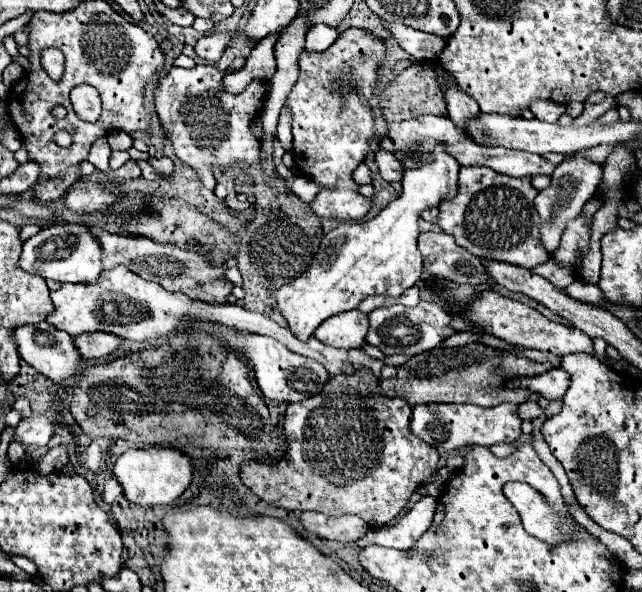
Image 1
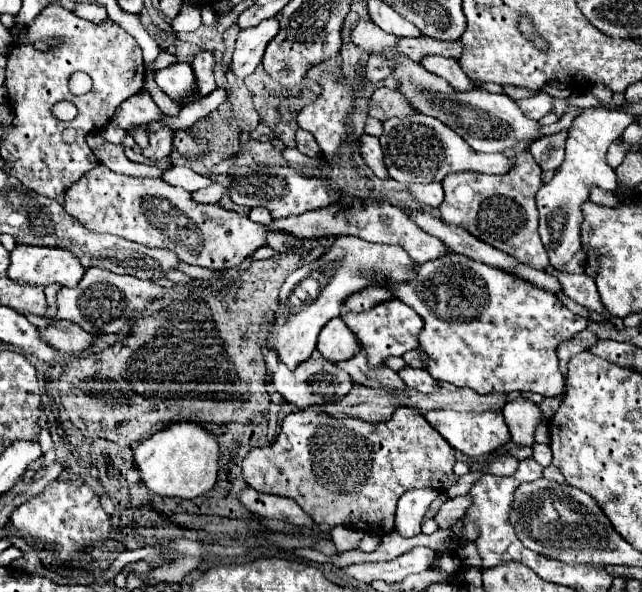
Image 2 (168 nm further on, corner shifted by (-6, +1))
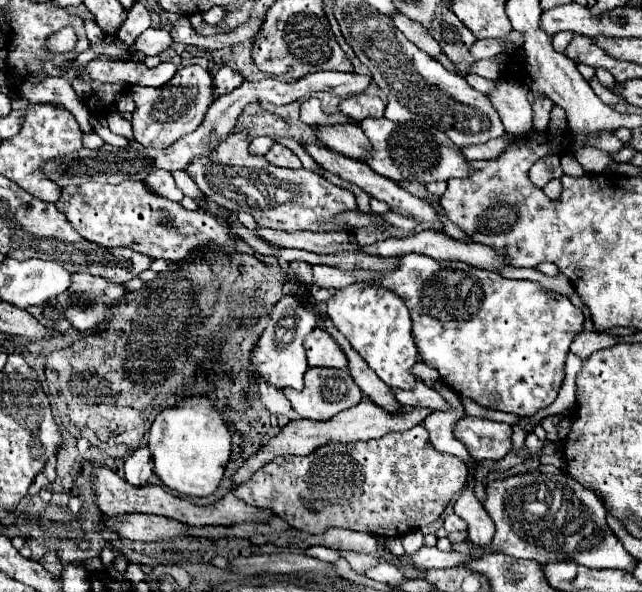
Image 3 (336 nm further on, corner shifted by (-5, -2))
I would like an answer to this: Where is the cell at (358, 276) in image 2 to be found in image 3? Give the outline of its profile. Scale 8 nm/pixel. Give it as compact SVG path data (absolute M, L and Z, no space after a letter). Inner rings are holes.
M283 296L275 304L275 308L271 312L271 322L251 352L249 370L251 370L253 380L261 378L279 390L283 390L283 388L299 390L303 386L303 374L307 370L303 340L319 324L321 324L321 320L315 314L311 314L297 296Z

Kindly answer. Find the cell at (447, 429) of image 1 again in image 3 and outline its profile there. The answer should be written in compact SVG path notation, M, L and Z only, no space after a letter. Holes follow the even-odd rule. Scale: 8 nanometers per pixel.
M465 416L457 422L455 426L455 438L461 440L467 448L469 454L479 462L479 460L501 460L507 456L507 452L511 450L511 434L513 428L501 422L491 422L491 420L483 420L483 418L471 418Z

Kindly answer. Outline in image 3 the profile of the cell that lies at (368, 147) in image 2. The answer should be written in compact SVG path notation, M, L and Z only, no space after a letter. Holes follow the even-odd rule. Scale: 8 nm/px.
M325 124L325 126L311 126L315 136L331 150L361 160L369 148L369 140L357 124Z

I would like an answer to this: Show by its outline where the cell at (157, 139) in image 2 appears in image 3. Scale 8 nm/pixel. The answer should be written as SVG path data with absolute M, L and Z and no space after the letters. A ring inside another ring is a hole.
M193 64L193 66L183 66L175 72L173 80L161 88L143 88L143 86L133 86L129 88L129 96L135 100L137 110L133 112L133 132L135 140L143 144L145 148L169 148L175 144L181 136L195 132L197 126L201 124L207 108L213 102L213 92L211 92L211 74Z

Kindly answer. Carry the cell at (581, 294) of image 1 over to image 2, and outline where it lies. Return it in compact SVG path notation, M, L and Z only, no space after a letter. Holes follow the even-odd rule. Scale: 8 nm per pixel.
M518 265L518 267L514 269L514 275L518 275L520 279L526 279L526 281L530 281L530 283L534 283L536 287L540 287L540 289L544 289L544 291L550 291L550 293L562 291L562 285L560 285L560 281L558 281L554 275L550 275L550 273L546 273L546 271L538 271L538 269L534 269L534 267Z

